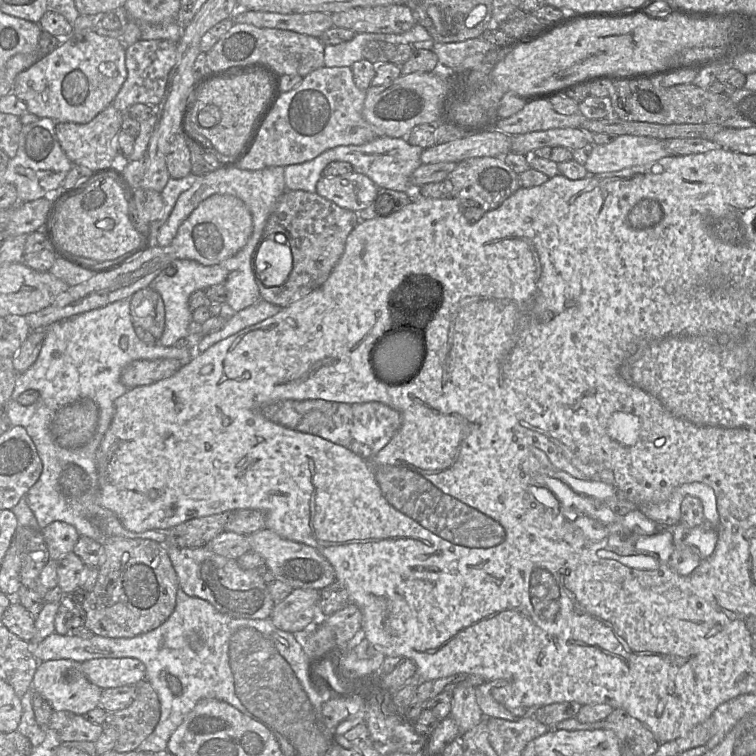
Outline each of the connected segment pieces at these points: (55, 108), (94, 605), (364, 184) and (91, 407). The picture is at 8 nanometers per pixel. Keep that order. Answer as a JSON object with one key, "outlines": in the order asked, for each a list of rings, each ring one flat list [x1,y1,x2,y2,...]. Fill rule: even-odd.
{"outlines":[[[94,30,73,32,54,51,41,56,37,62,16,76,14,94,25,104,29,113,39,118,50,118,56,123,88,123,113,103,124,84,127,78,125,50,119,39,97,34]],[[111,536,105,539,104,544,102,544,102,547,103,547,103,558,101,563,97,567,98,576,97,576,96,583,93,589,86,593,86,596,83,602,83,610,85,612,85,621,83,626,88,630,90,630,94,635,107,637,107,638,132,638,137,635,156,629,173,612,175,608,175,603,176,603,176,593,179,588,177,575,171,564,165,545,160,544,153,540,148,540,148,539,130,539,130,538,124,538,124,537,118,537,118,536],[115,603,122,603,127,608,127,620,123,625,116,624,106,616,106,613,105,613,106,608]],[[357,172,333,177,322,176,316,186,317,194,354,212,367,208,377,196,378,190,369,177]],[[83,398,60,408,51,422,54,441,66,449,77,449,93,437,99,409,92,399]]]}

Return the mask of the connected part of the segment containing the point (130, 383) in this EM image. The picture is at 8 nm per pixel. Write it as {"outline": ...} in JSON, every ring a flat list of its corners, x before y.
{"outline":[[175,358,135,360,123,369,120,381,128,389,152,384,172,376,189,362]]}

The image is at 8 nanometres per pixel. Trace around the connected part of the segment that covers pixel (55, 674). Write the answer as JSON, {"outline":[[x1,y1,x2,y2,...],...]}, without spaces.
{"outline":[[67,659,39,662,33,676,31,690,43,697,53,711,66,711,75,715,83,715,98,707,102,691,85,677,81,663]]}

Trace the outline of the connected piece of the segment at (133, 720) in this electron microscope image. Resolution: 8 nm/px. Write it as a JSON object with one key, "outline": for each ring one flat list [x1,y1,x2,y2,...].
{"outline":[[143,679,135,684,135,697,129,706,106,714,105,724,112,725,117,731,117,740,113,750,119,753,135,751,153,731,159,718,160,704,158,696,151,684,146,679]]}

